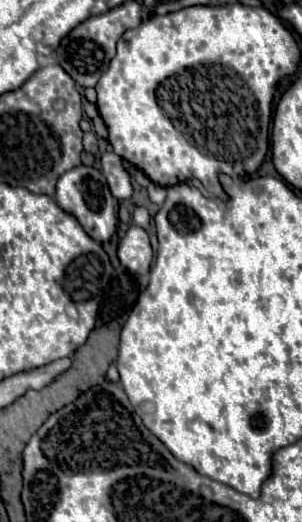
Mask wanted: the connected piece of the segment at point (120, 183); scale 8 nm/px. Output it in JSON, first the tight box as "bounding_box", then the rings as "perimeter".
{"bounding_box":[100,151,132,199],"perimeter":[[[108,151],[102,155],[100,163],[102,163],[102,173],[108,181],[112,195],[116,199],[128,199],[132,195],[132,185],[130,185],[130,177],[122,165],[120,155],[116,155],[114,151]]]}

